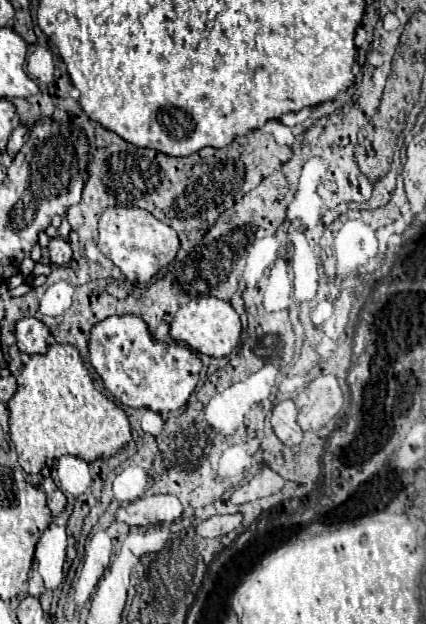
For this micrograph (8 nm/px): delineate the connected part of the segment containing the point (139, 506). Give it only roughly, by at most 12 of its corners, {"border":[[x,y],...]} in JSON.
{"border":[[172,494],[142,496],[120,506],[128,526],[174,522],[182,504]]}

